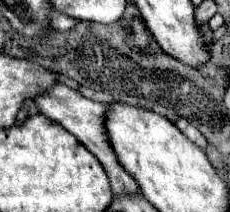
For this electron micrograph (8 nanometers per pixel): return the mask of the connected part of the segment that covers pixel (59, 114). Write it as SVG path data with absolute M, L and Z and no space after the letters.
M54 84L52 88L44 90L40 96L34 98L34 104L38 106L40 114L48 116L50 120L54 120L62 128L66 128L70 134L74 134L78 138L78 142L82 142L100 160L100 164L104 166L104 170L106 170L106 174L110 178L110 186L112 186L114 196L120 196L120 194L140 194L138 186L134 184L130 174L124 172L124 168L114 160L114 154L110 152L108 140L106 140L106 134L104 134L104 122L102 122L104 112L106 112L104 104L92 102L92 100L80 96L76 90L72 90L72 88L64 86L64 84Z

